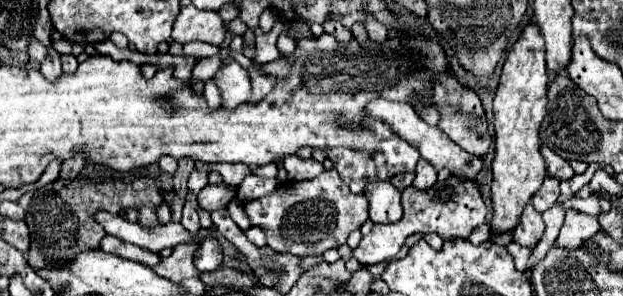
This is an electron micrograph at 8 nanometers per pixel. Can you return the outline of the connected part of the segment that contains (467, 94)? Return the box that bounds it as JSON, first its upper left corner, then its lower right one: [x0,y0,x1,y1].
[433,77,491,157]

